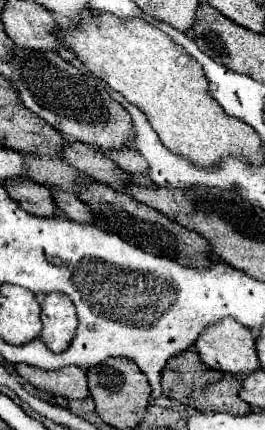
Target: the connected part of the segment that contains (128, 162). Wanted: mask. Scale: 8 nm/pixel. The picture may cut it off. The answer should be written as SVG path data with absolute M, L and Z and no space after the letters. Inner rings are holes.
M126 147L124 151L110 151L108 157L114 159L126 173L146 173L148 171L146 159L138 151L132 151L130 147Z

